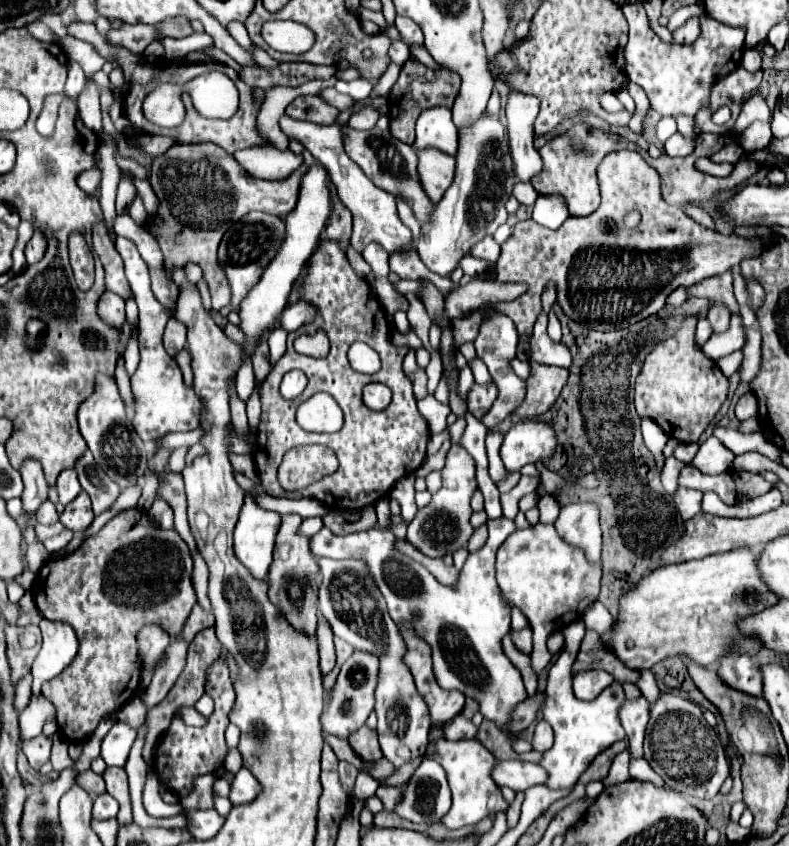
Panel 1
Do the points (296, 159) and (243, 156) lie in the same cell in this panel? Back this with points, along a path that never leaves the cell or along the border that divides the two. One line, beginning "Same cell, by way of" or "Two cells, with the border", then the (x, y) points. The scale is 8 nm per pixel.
Same cell, by way of (270, 162)

